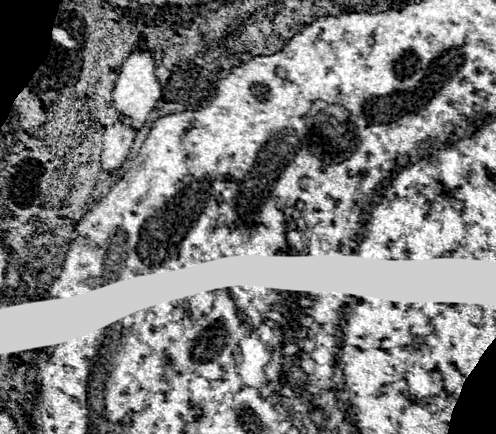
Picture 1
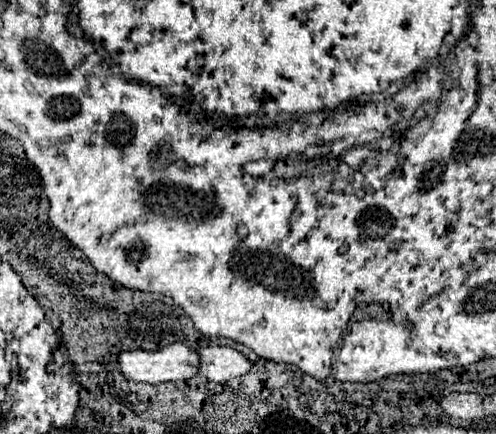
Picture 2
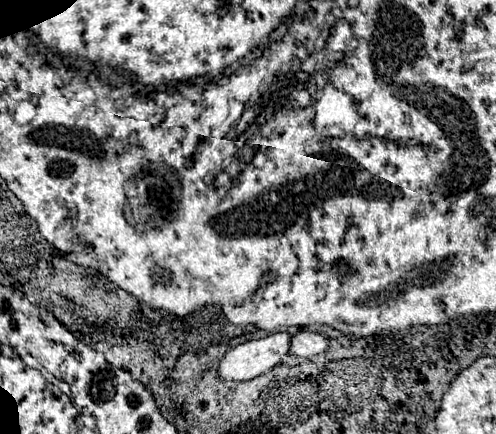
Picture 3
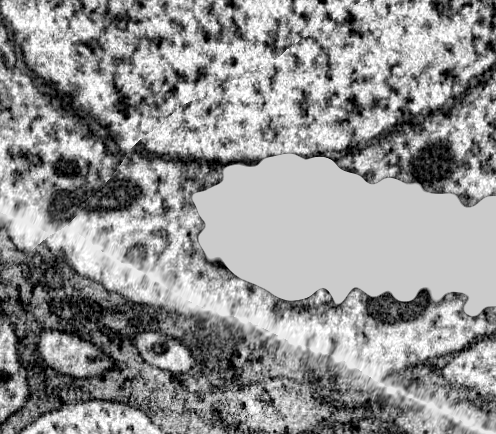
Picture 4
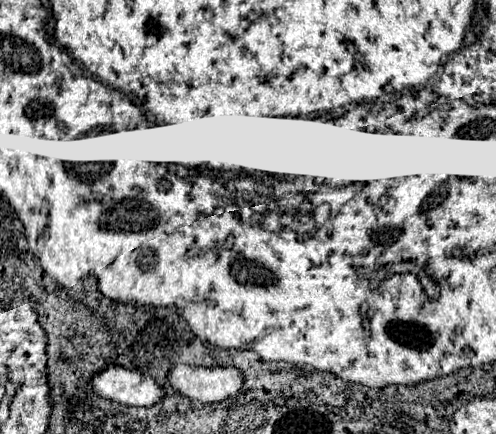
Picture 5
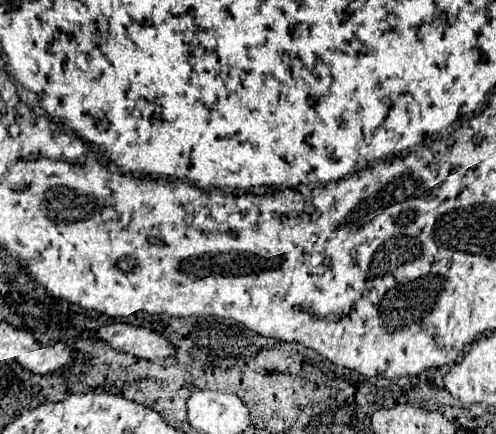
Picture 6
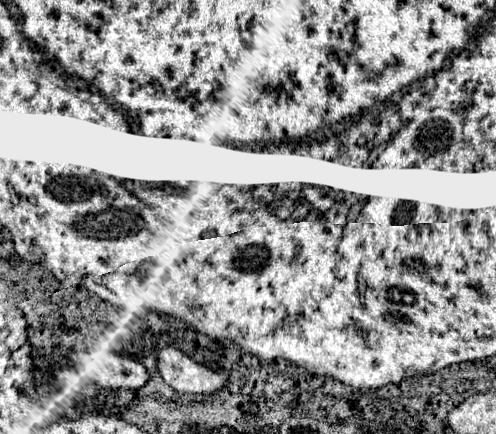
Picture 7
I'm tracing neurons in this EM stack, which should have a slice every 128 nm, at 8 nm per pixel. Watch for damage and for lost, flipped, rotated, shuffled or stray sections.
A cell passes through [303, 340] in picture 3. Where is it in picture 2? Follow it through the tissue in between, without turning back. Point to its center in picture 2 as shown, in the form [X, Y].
[217, 364]

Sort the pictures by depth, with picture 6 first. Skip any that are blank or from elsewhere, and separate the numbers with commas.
6, 4, 7, 5, 2, 1, 3

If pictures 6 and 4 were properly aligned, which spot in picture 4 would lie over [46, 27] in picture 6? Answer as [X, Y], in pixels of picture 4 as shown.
[43, 23]

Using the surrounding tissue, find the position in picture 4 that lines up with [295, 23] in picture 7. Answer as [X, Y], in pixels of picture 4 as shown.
[317, 40]

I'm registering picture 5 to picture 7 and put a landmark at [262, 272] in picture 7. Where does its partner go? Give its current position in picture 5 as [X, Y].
[253, 284]

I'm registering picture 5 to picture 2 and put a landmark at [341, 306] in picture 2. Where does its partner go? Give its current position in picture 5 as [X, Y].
[354, 312]

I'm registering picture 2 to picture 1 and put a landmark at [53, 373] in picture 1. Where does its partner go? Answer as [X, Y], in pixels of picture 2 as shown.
[442, 358]

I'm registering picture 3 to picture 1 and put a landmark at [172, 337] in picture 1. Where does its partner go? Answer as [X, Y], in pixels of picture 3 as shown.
[387, 220]

